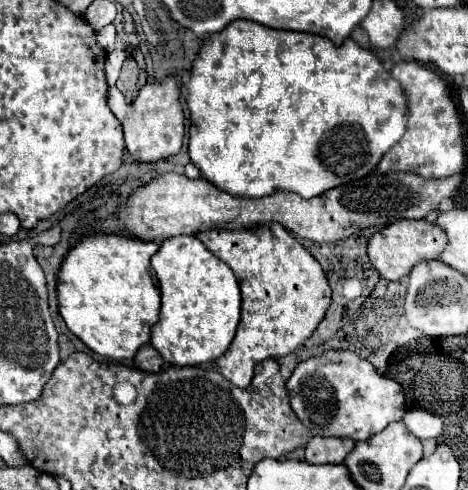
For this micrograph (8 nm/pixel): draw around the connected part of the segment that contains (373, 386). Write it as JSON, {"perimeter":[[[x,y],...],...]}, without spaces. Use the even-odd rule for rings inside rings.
{"perimeter":[[[329,350],[301,362],[287,380],[291,408],[297,418],[317,436],[369,440],[405,414],[405,396],[395,380],[383,378],[375,368],[347,350]]]}

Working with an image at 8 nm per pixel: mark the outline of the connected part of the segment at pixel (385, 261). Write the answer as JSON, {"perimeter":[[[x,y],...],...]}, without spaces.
{"perimeter":[[[399,220],[383,230],[377,230],[367,244],[367,256],[371,264],[377,268],[381,278],[385,280],[401,280],[411,272],[411,268],[421,260],[439,258],[447,244],[447,236],[443,230],[439,230],[435,224],[429,224],[425,220]]]}

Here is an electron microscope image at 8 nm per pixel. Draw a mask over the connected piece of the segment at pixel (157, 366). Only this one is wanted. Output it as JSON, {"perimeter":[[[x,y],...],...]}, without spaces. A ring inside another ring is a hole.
{"perimeter":[[[145,344],[143,348],[139,348],[137,356],[135,356],[135,366],[143,372],[163,372],[167,368],[167,362],[163,360],[163,356],[151,346]]]}

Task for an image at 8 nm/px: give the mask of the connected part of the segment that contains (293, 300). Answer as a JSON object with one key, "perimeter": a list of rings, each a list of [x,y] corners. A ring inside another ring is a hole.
{"perimeter":[[[265,224],[263,228],[259,226],[257,230],[209,230],[197,234],[197,238],[209,250],[213,250],[215,256],[219,256],[225,264],[229,264],[229,268],[239,280],[241,298],[243,298],[241,322],[235,340],[231,342],[231,348],[219,360],[215,360],[213,366],[235,386],[249,388],[257,362],[291,354],[315,332],[315,328],[321,324],[331,304],[329,282],[321,270],[321,264],[281,224]]]}

